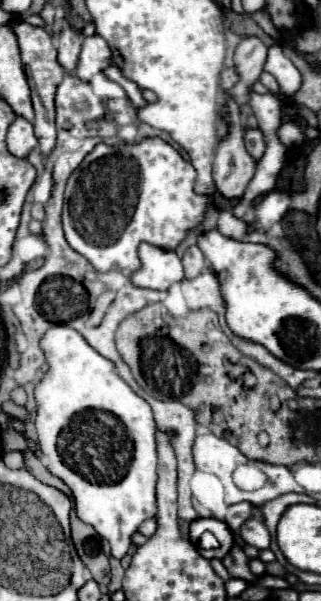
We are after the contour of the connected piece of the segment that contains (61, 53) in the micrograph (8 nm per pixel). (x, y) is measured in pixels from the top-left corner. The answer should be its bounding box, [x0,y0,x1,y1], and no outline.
[56,29,82,73]

